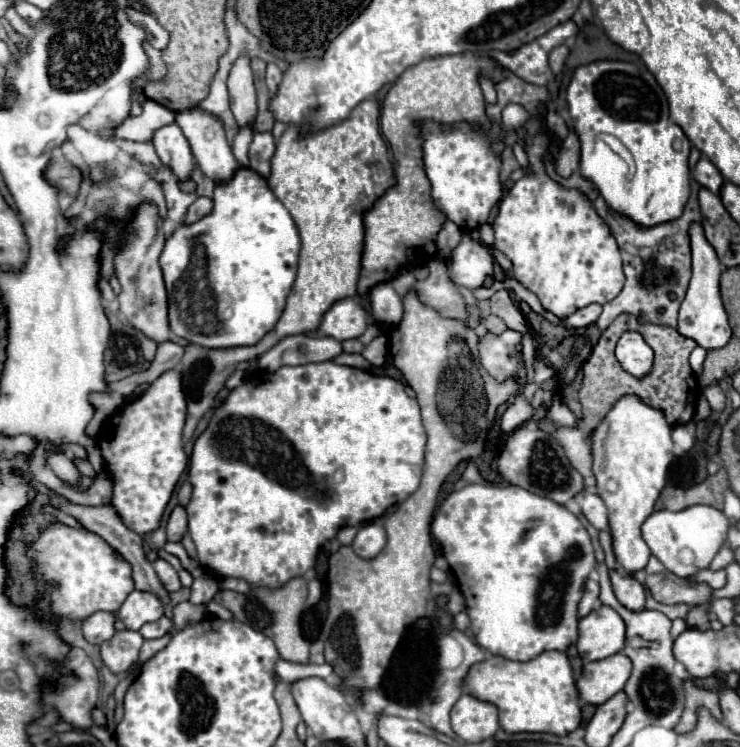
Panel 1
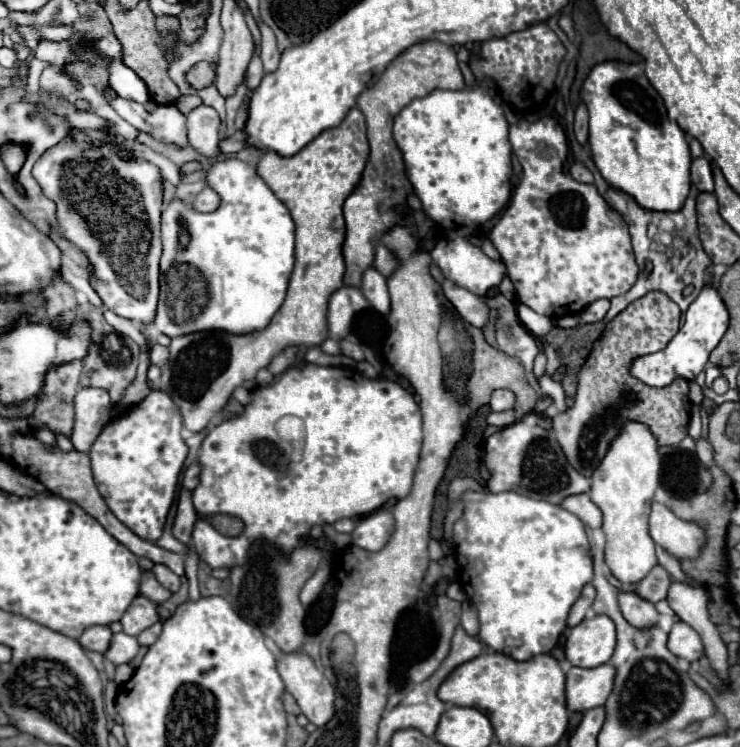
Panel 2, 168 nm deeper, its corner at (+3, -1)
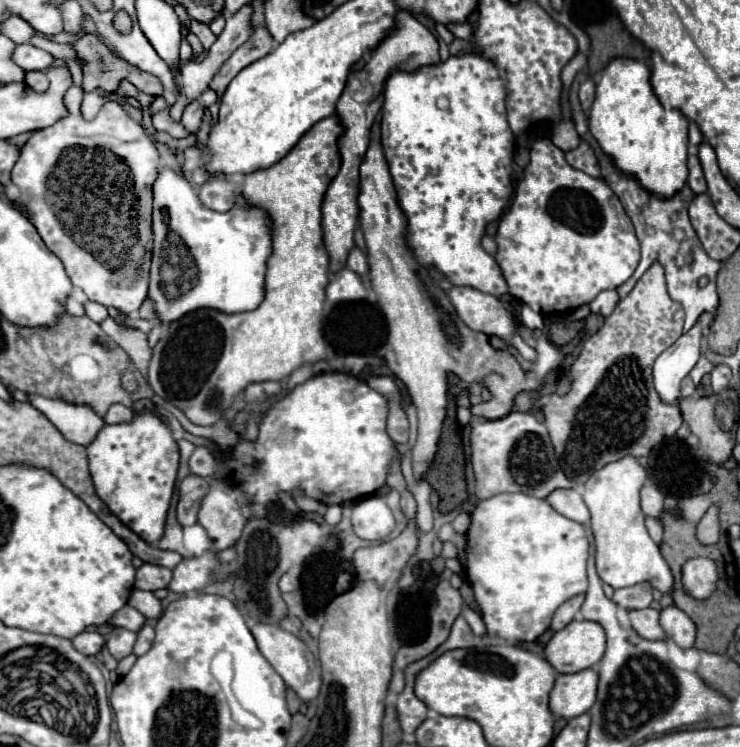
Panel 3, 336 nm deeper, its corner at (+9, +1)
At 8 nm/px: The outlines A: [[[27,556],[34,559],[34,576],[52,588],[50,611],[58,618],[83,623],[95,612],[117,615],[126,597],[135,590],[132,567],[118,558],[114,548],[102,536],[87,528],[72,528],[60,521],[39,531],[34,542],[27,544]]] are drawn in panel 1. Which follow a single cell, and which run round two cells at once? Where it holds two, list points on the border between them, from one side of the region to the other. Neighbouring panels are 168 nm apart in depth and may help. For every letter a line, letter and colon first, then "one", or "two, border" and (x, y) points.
A: one

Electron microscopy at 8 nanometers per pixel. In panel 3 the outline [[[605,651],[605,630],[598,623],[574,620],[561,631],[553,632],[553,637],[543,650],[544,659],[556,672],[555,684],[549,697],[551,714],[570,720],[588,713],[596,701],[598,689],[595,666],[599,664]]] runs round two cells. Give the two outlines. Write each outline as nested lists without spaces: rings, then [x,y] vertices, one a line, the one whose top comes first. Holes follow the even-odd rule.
[[[574,620],[561,631],[553,632],[553,637],[544,646],[543,656],[556,674],[573,674],[584,669],[595,668],[605,651],[605,630],[602,630],[598,623]]]
[[[595,668],[573,674],[556,674],[549,697],[549,710],[554,716],[574,719],[588,713],[596,701],[598,674]]]

